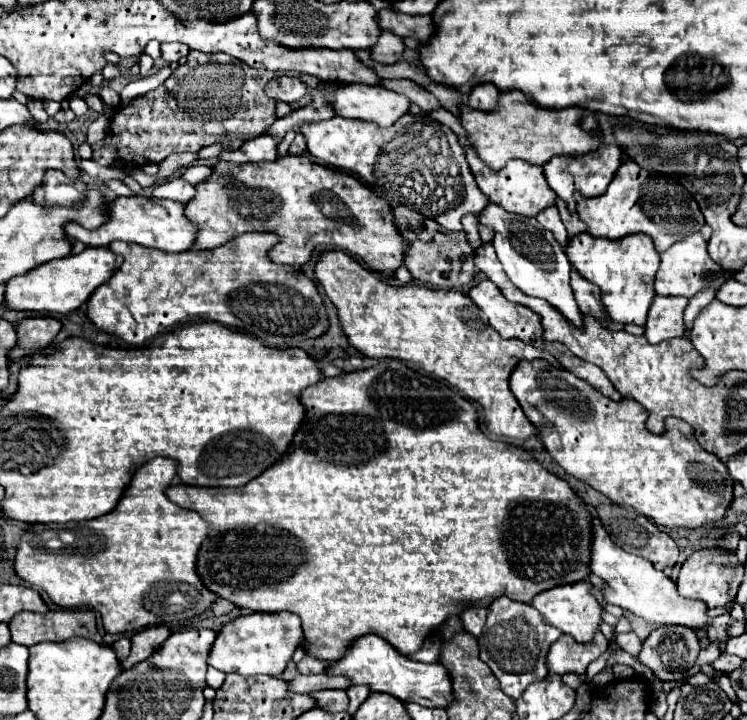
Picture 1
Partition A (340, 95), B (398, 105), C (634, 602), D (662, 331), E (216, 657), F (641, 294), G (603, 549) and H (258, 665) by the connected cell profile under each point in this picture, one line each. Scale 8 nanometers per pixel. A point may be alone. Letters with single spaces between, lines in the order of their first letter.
A B
C G
D
E H
F

